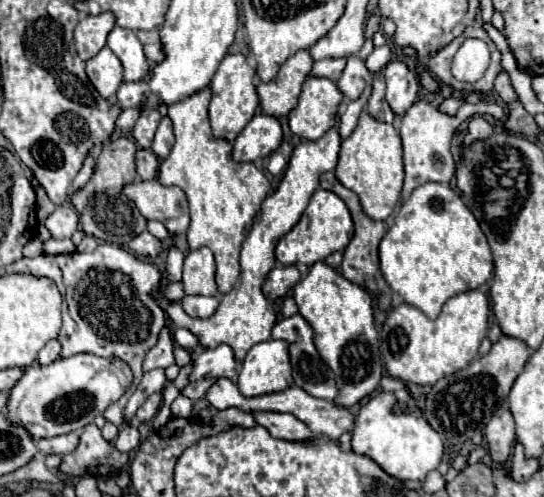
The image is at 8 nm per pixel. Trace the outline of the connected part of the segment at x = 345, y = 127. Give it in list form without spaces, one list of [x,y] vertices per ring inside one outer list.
[[[367,87],[359,99],[355,99],[355,101],[349,101],[349,103],[347,103],[347,107],[345,107],[343,115],[341,115],[341,123],[339,123],[339,133],[341,133],[341,137],[343,137],[343,139],[345,139],[347,135],[351,135],[351,131],[357,127],[359,113],[361,113],[363,105],[367,103],[369,95],[371,95],[371,87]]]

